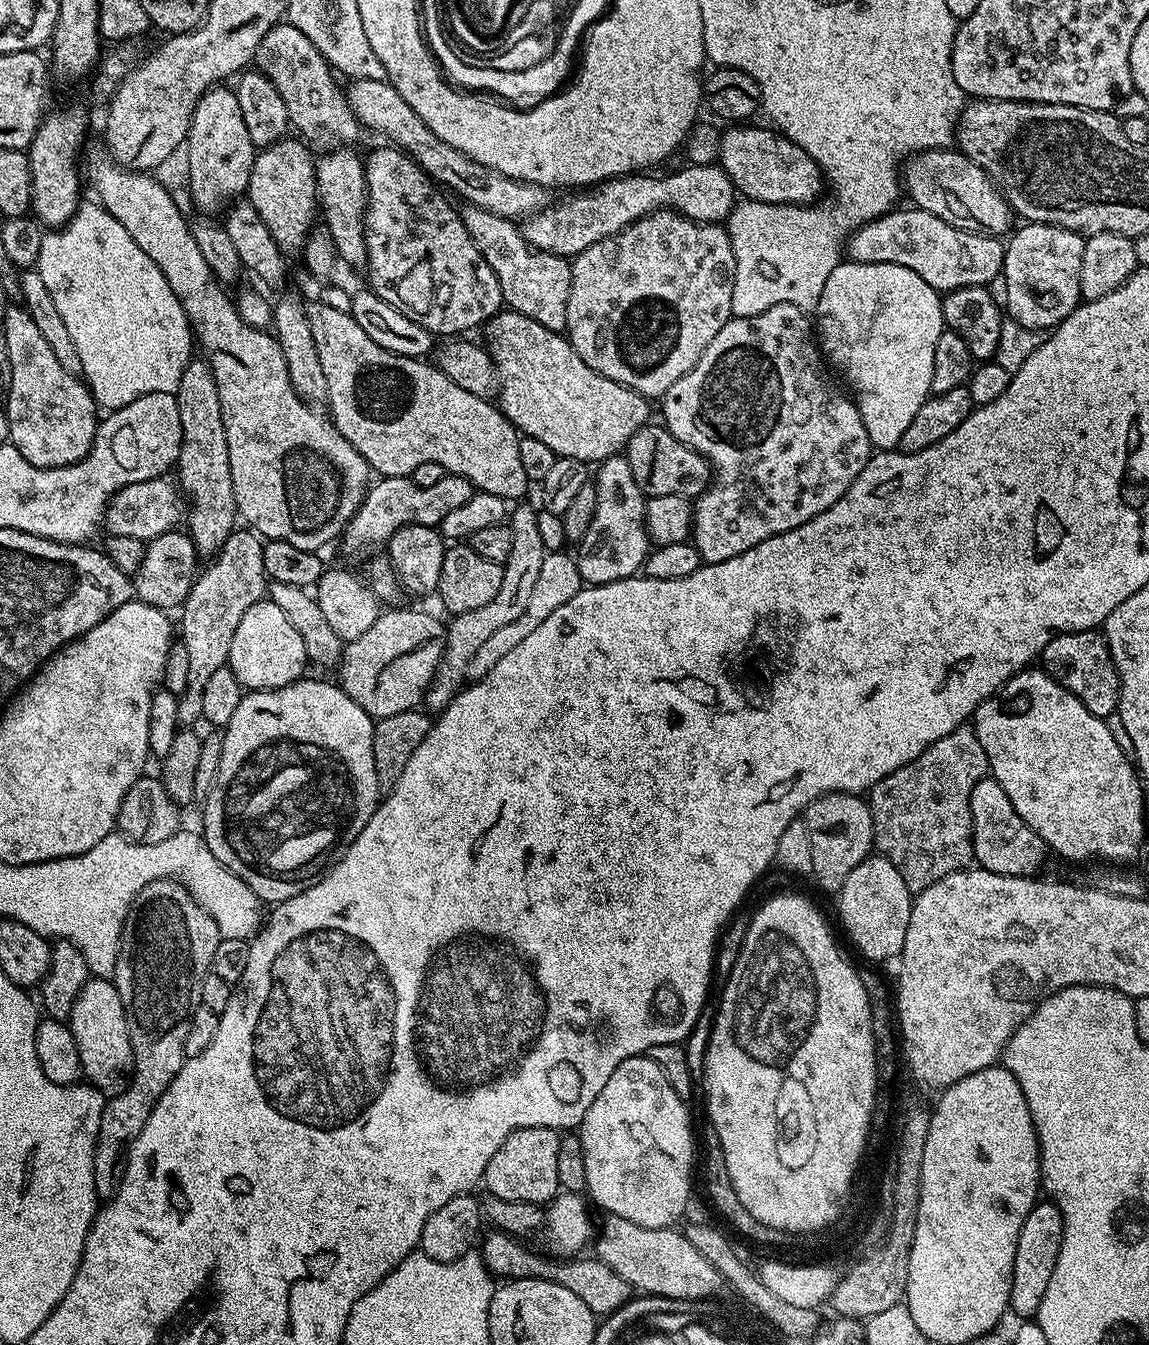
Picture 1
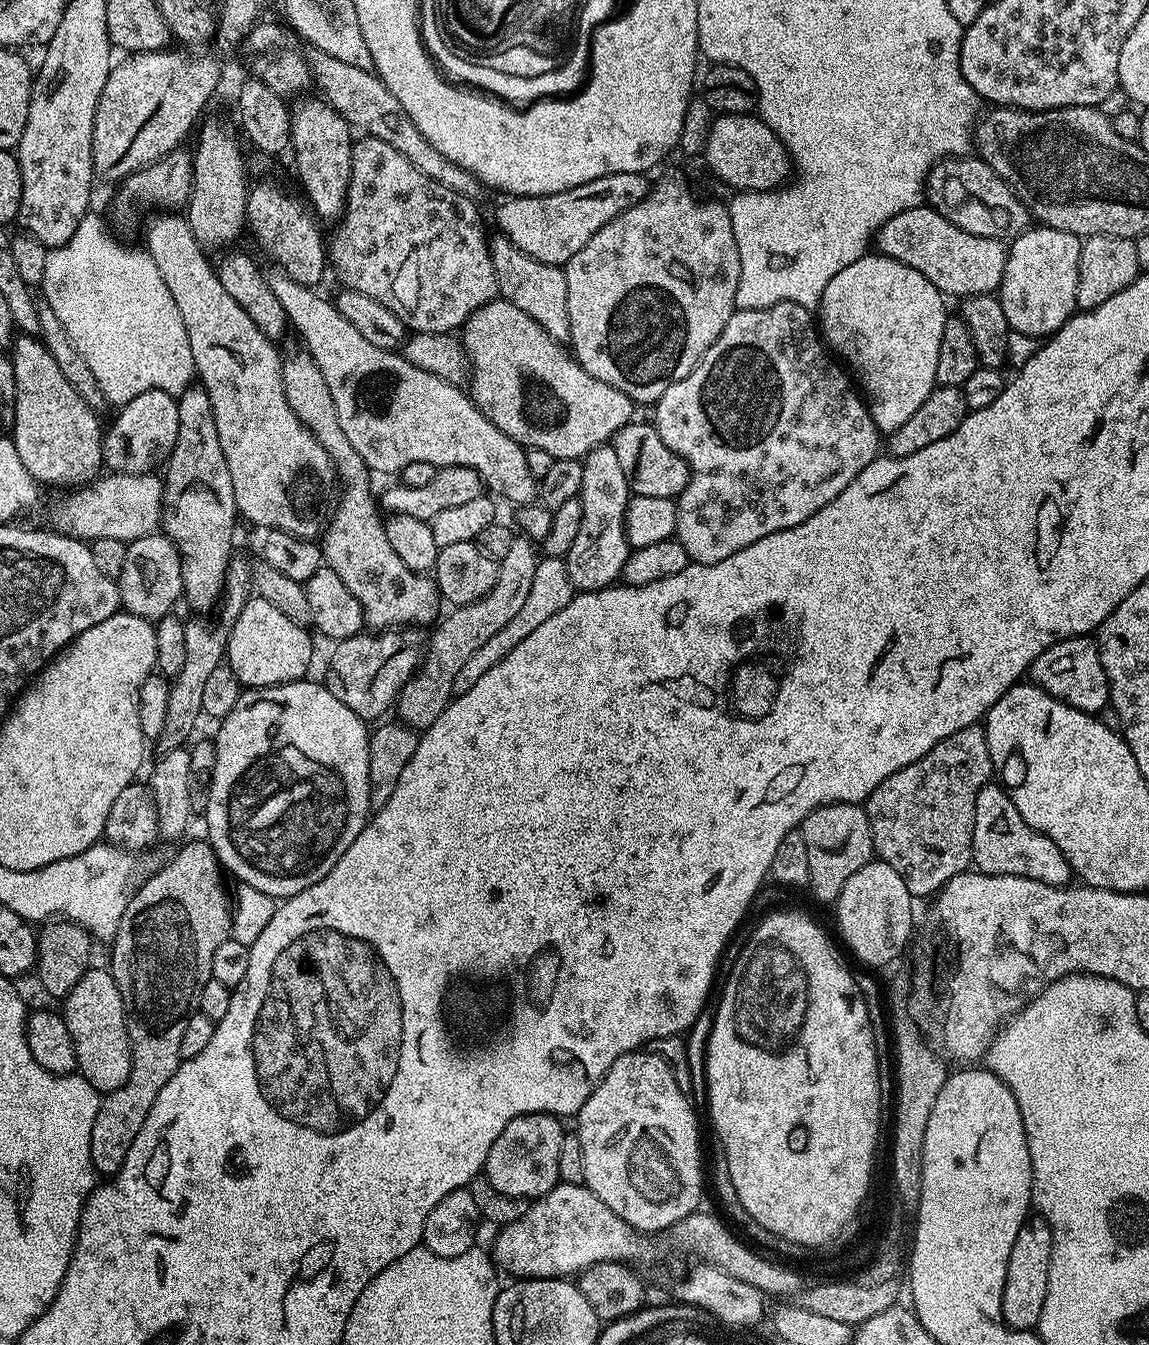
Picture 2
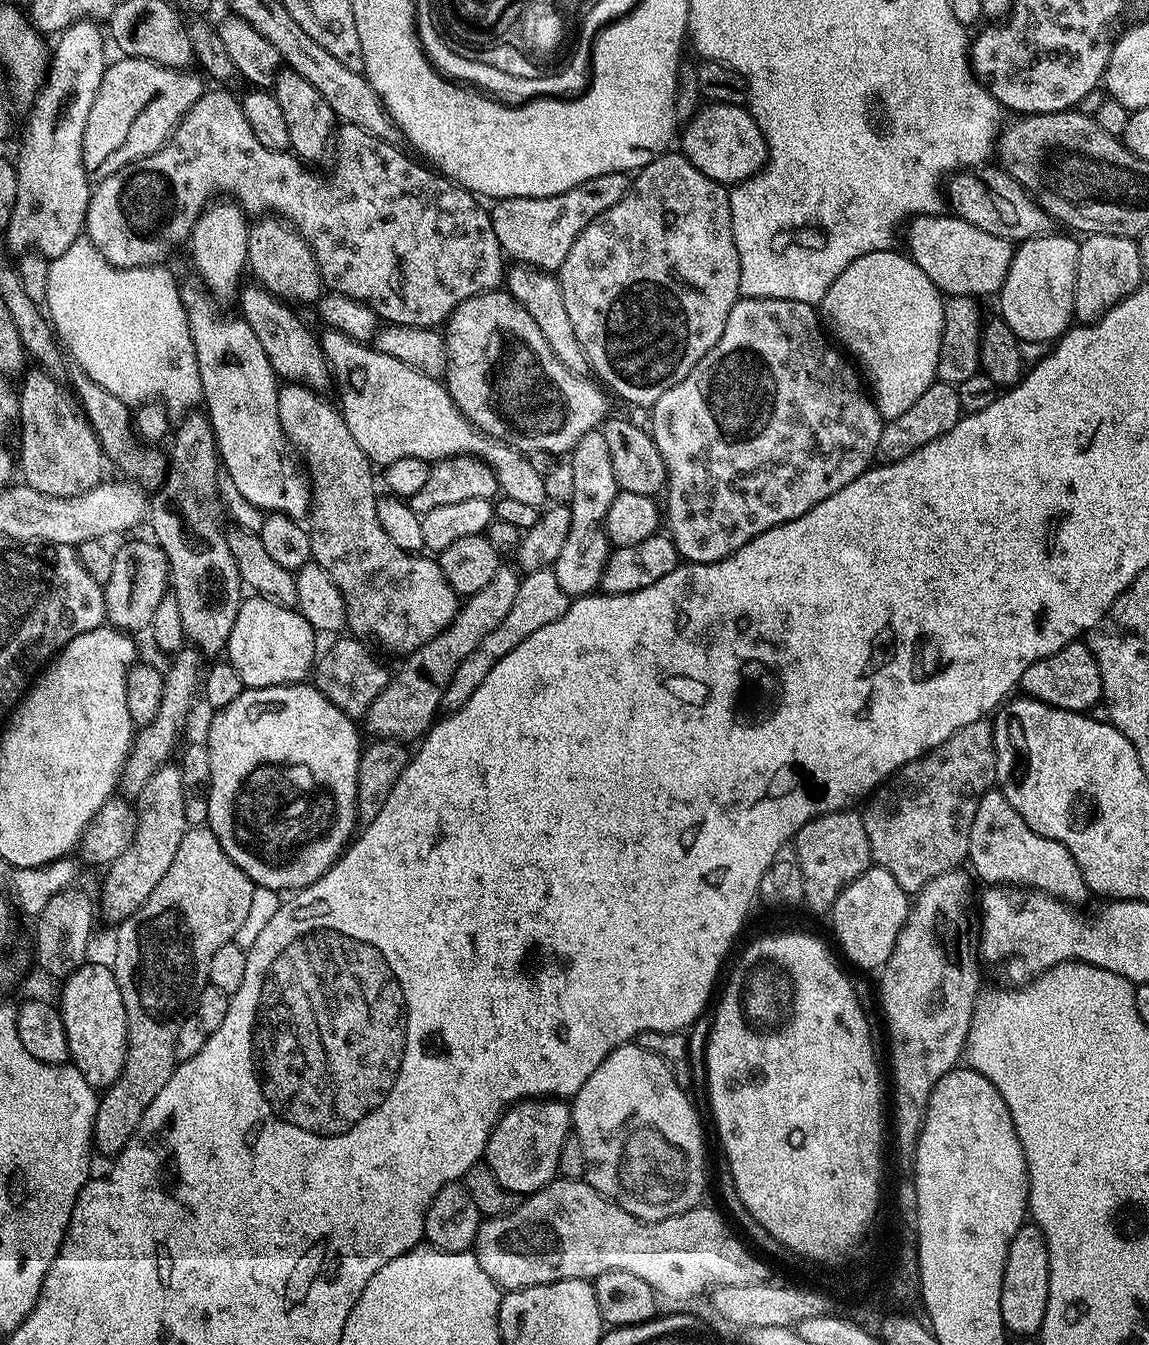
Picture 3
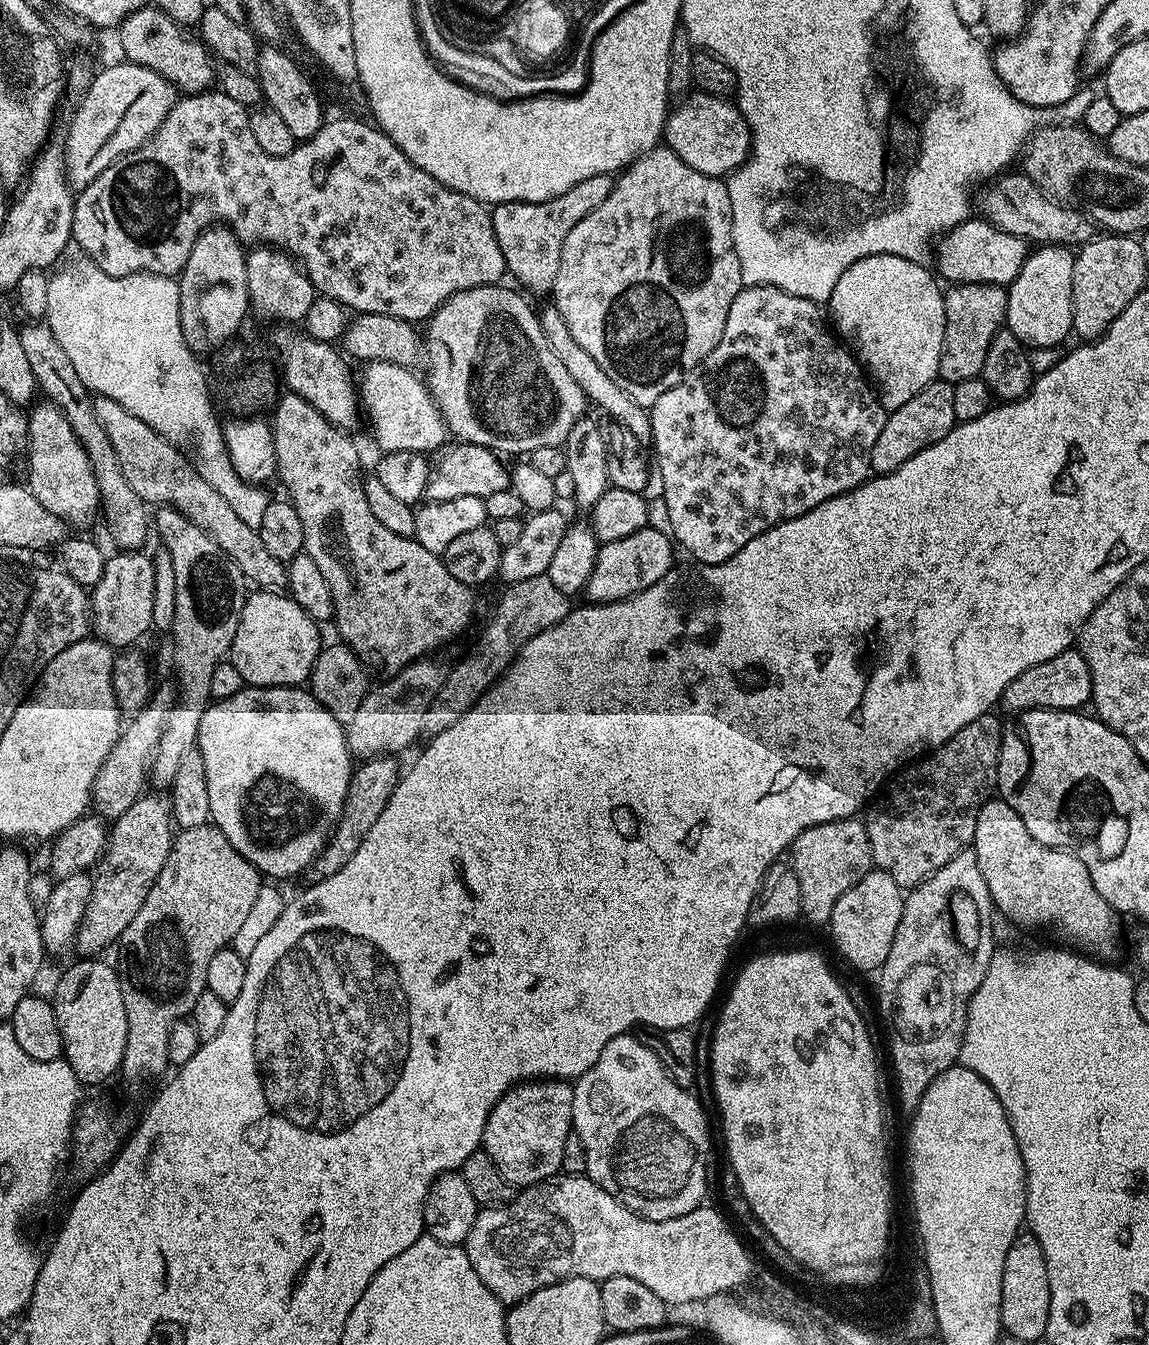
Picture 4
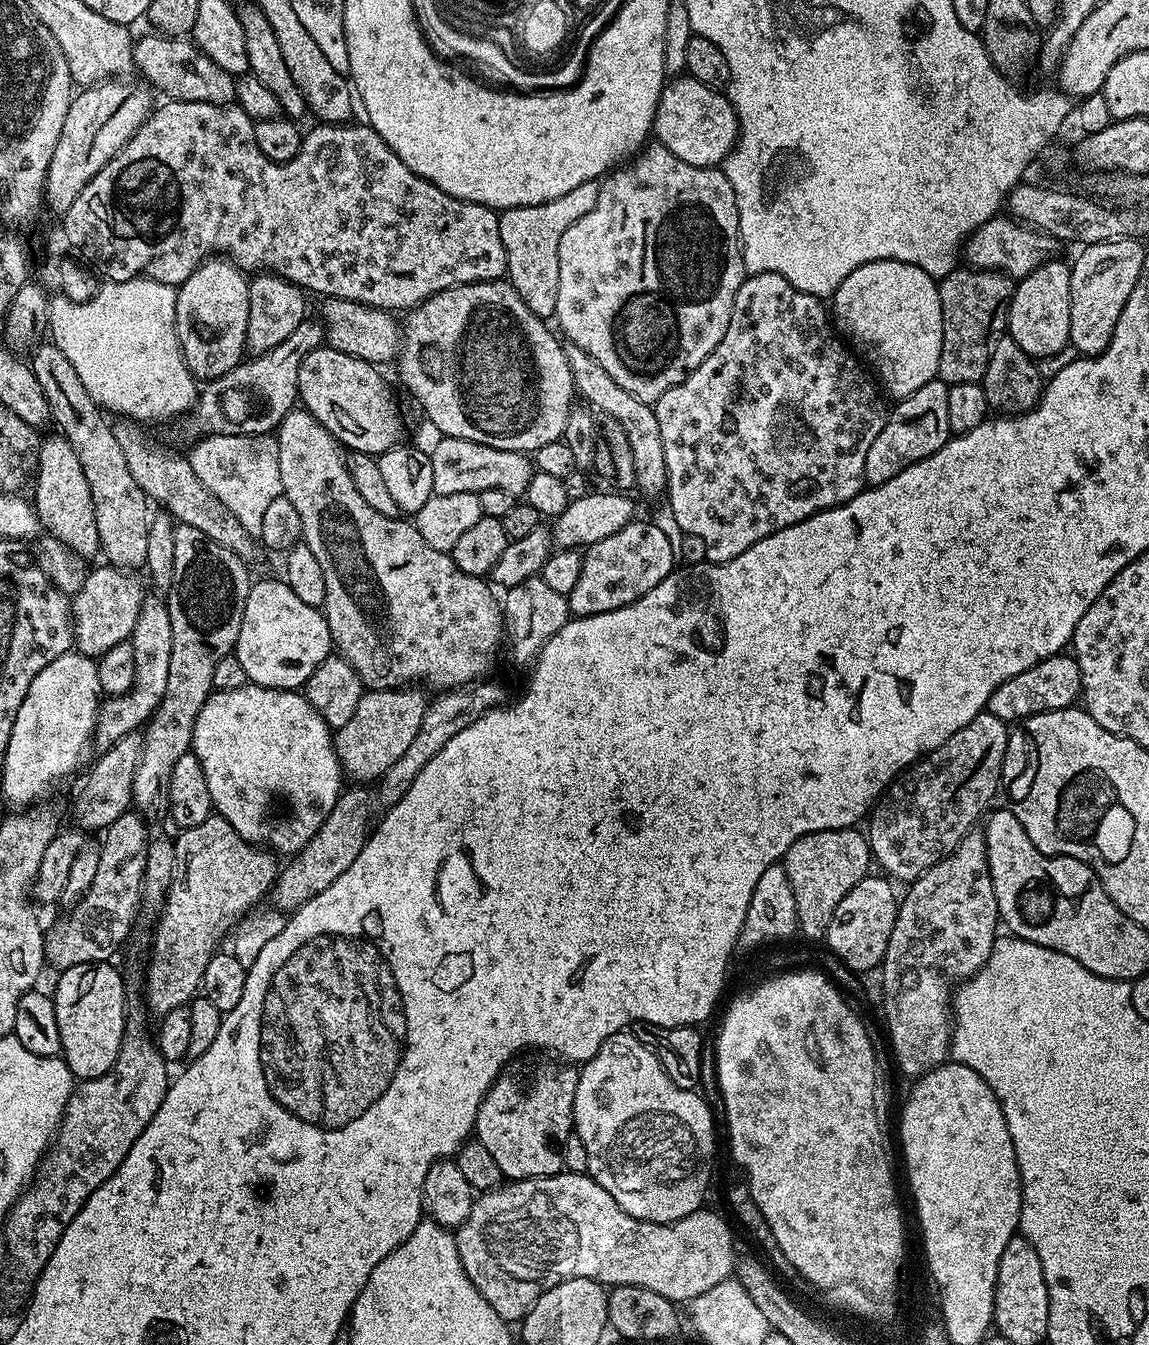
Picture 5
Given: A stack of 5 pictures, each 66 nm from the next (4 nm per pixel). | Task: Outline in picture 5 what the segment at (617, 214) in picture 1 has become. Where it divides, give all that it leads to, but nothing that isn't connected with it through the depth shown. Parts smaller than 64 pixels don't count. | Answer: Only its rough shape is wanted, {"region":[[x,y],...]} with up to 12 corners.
{"region":[[600,180],[506,208],[506,279],[535,316],[555,317],[558,242],[594,210]]}

